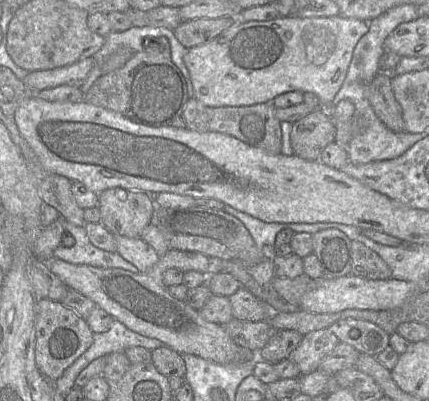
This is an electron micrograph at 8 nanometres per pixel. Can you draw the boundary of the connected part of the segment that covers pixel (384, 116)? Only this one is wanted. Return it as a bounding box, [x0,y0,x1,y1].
[367,71,405,132]

